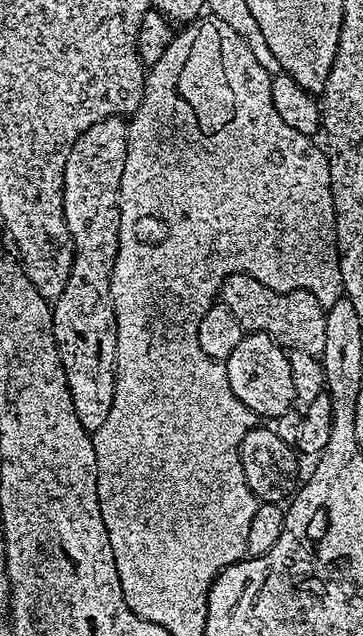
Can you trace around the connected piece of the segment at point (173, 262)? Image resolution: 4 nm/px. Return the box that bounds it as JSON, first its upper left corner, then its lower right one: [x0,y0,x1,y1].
[91,18,342,617]

